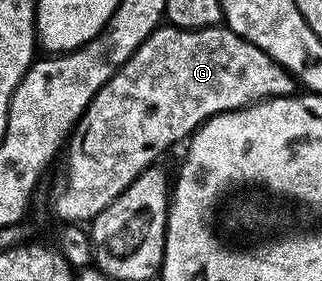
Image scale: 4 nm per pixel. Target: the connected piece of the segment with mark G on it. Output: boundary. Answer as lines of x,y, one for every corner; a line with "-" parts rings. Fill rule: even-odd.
161,26
150,34
150,38
146,38
146,42
142,42
142,46
138,46
138,50
131,56
120,69
111,76
107,82
98,90
98,94
94,94
94,98
88,104
88,108
84,111
83,117
76,122
70,139
66,144
66,153
68,152
68,169
64,172
64,181
60,184
60,189
56,192
56,197
52,200
52,208
56,211
56,216
60,222
67,222
69,225
79,225
81,222
91,222
98,213
106,210
106,206
110,206
110,202
114,202
114,198
118,198
118,194
122,194
130,186
130,182
134,182
138,177
150,167
157,163
156,160
163,154
167,148
172,148
176,143
187,141
192,133
205,124
212,116
217,116
223,112
233,112
239,108
249,108
252,104
260,104
263,100
273,100
274,98
282,98
283,96
295,96
298,92
296,77
287,72
281,64
274,62
274,58
270,58
270,54
266,54
266,50
262,50
258,46
254,46
250,42
246,42
238,34
231,32
226,26
217,26
215,28
177,28
175,26

